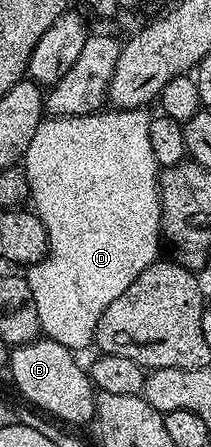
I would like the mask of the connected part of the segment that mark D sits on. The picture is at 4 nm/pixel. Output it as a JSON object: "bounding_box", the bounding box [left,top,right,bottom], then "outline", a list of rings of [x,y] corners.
{"bounding_box":[24,108,163,350],"outline":[[[127,108],[125,110],[99,111],[92,116],[50,116],[43,118],[40,126],[33,136],[32,142],[28,142],[28,150],[24,157],[24,171],[26,181],[30,187],[29,199],[34,200],[33,211],[41,218],[46,227],[46,233],[50,239],[50,251],[43,260],[29,265],[24,275],[28,282],[28,290],[32,290],[32,299],[36,301],[36,314],[40,314],[41,335],[48,340],[60,342],[60,346],[71,350],[91,347],[94,344],[94,331],[100,322],[100,314],[148,270],[159,259],[158,244],[163,243],[162,239],[162,199],[158,193],[158,178],[160,169],[156,158],[152,154],[152,142],[148,139],[148,126],[152,116],[149,111],[141,108]]]}

